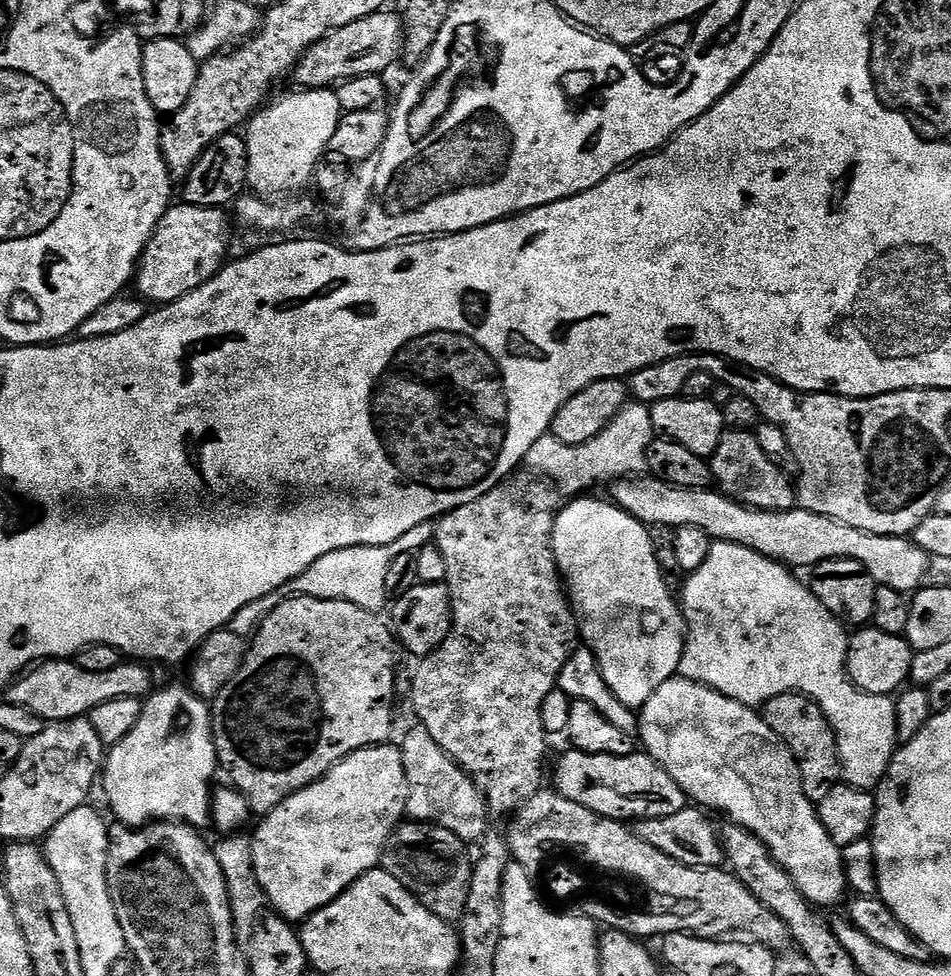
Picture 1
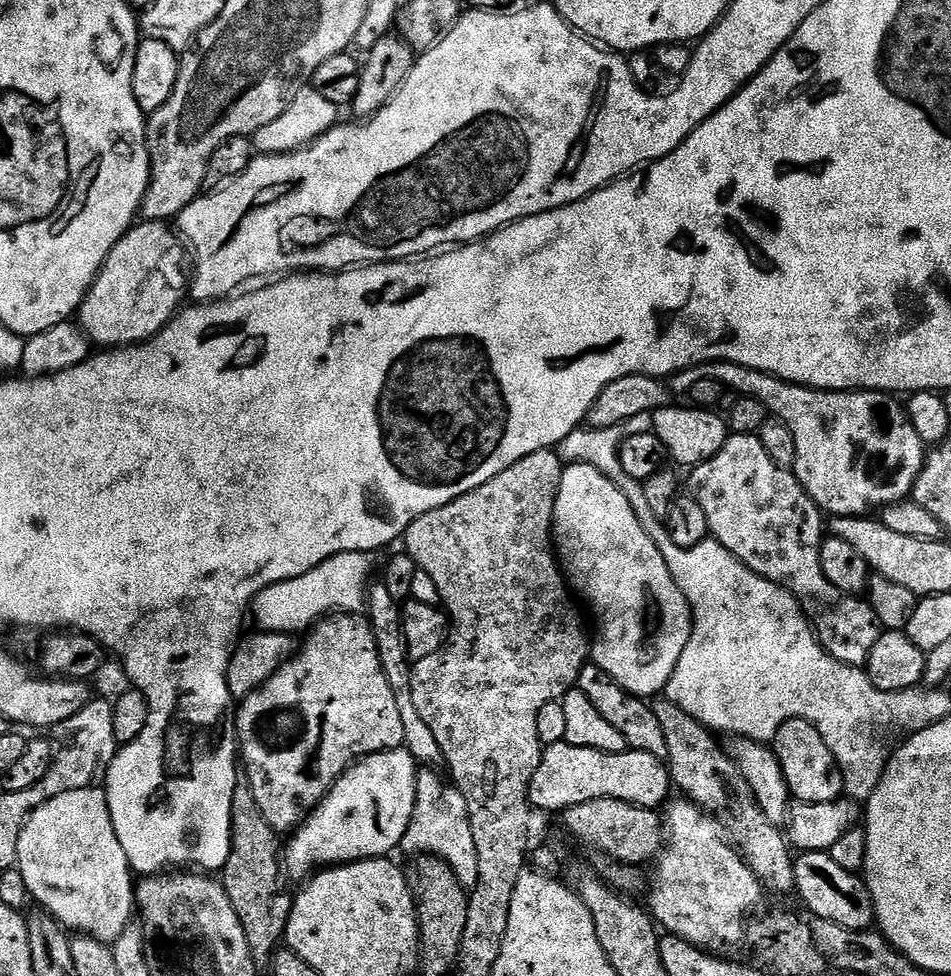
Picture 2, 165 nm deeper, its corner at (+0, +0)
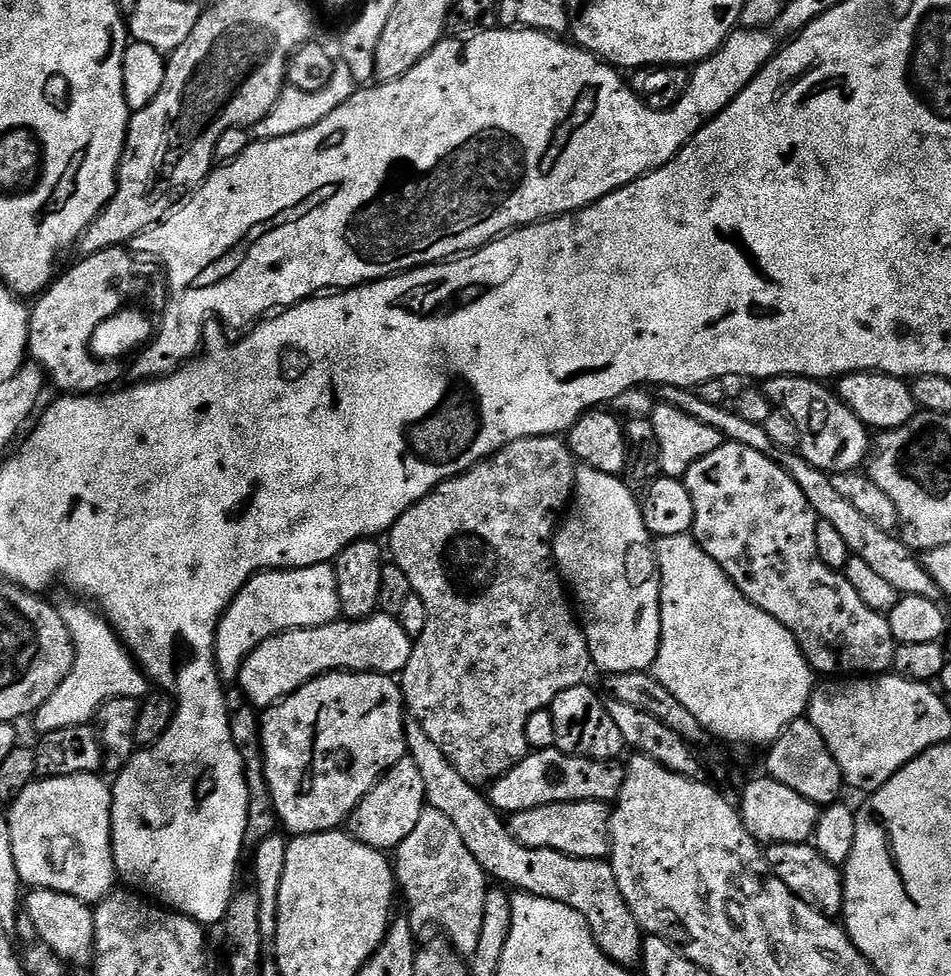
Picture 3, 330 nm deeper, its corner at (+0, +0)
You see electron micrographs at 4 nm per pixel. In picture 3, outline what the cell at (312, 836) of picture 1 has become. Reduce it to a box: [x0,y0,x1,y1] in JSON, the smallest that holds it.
[351,758,425,850]

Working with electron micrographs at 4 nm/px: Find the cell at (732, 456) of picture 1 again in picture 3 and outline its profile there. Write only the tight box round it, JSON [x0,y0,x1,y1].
[682,442,898,678]

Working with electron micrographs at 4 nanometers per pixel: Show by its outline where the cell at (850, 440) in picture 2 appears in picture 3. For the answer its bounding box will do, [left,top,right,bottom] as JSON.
[762,376,870,474]

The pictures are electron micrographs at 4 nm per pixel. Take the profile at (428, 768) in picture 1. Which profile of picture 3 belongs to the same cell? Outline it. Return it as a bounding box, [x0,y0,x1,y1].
[394,806,490,958]

